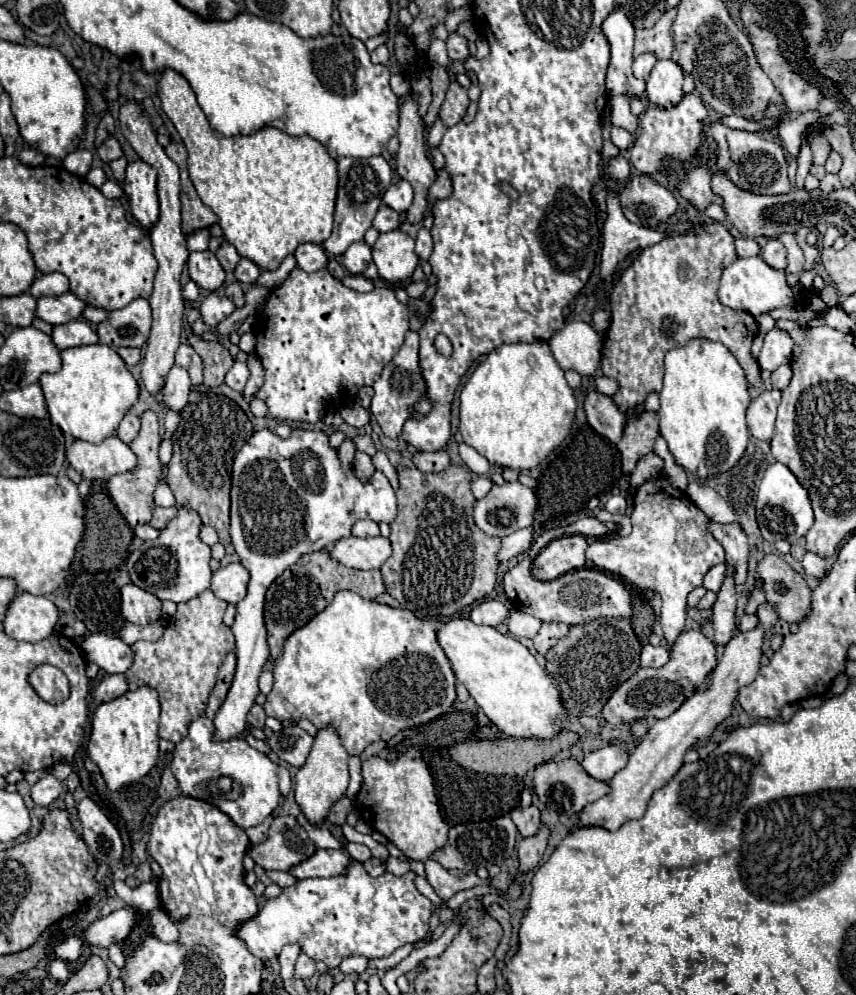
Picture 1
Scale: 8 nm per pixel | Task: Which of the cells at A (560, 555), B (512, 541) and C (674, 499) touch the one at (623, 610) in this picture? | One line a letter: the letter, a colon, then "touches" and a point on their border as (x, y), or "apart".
A: touches (548, 543)
B: touches (530, 545)
C: touches (614, 576)

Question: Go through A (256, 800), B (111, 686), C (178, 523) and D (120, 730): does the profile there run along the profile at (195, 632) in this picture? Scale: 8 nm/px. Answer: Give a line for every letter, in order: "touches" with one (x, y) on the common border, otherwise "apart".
A: touches (188, 727)
B: touches (126, 682)
C: touches (193, 597)
D: touches (159, 703)

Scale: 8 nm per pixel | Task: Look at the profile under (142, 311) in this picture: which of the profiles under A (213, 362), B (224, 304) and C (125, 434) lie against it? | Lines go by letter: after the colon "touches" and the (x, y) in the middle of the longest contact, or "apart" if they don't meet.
A: apart
B: apart
C: apart

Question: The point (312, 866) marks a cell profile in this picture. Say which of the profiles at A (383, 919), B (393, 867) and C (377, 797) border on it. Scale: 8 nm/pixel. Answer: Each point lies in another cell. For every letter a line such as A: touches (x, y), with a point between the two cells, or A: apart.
A: touches (328, 877)
B: apart
C: apart

